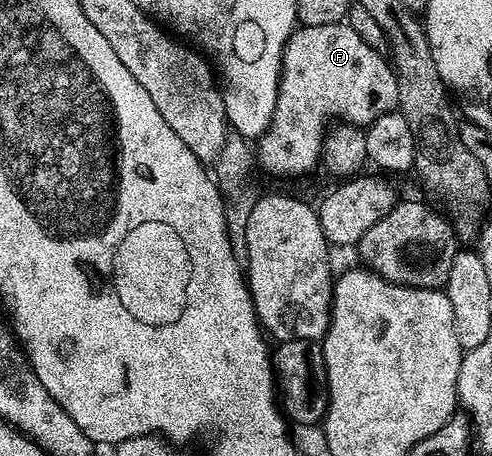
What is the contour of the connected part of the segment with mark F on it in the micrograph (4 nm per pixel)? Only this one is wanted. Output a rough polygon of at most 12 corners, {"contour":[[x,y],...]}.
{"contour":[[345,22],[294,29],[271,124],[269,176],[320,163],[334,120],[397,106],[386,55]]}

